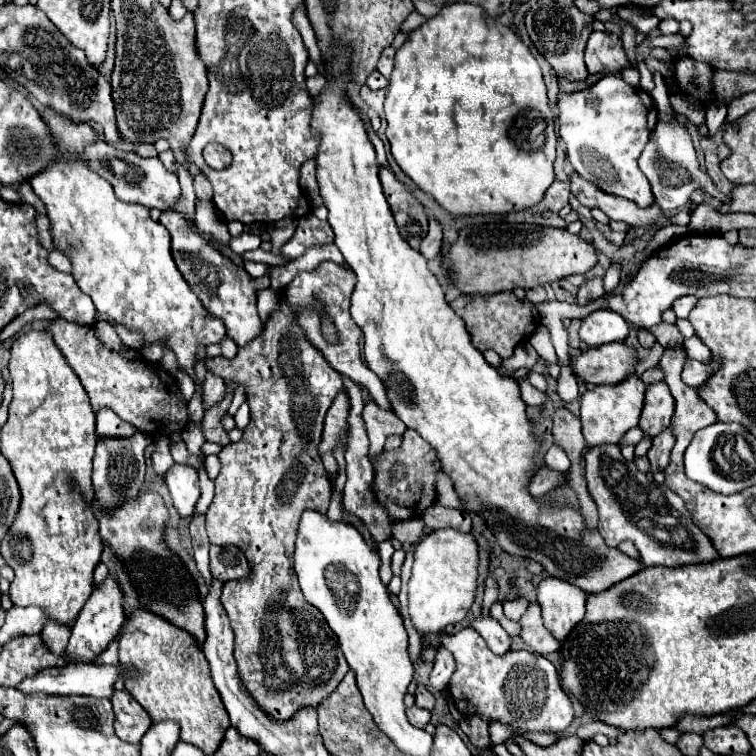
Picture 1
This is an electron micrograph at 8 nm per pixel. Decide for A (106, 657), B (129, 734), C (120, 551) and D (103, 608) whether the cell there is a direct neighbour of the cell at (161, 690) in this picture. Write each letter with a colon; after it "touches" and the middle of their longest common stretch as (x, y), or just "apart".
A: touches (117, 652)
B: touches (139, 704)
C: touches (173, 624)
D: touches (123, 623)

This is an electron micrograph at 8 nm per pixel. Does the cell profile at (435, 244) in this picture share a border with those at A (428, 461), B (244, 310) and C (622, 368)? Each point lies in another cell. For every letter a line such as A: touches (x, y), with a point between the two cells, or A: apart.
A: apart
B: apart
C: apart

